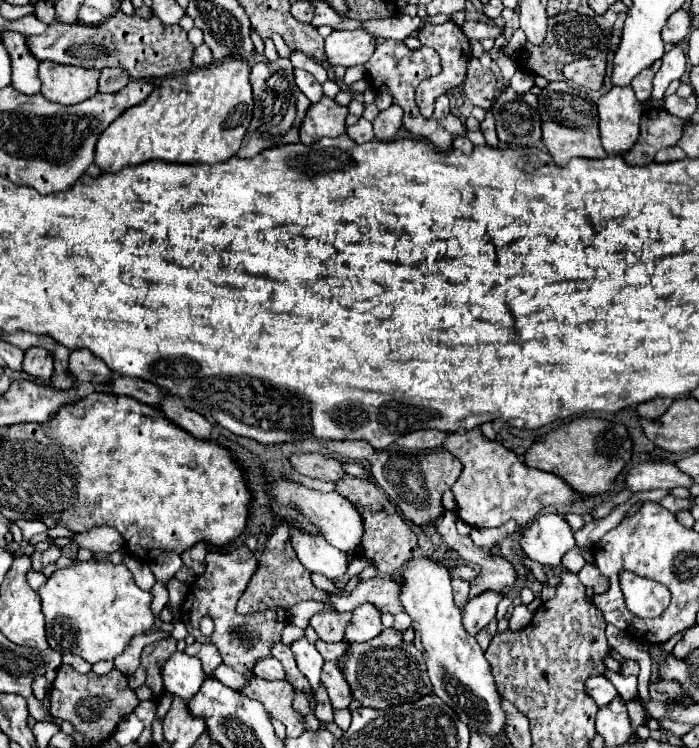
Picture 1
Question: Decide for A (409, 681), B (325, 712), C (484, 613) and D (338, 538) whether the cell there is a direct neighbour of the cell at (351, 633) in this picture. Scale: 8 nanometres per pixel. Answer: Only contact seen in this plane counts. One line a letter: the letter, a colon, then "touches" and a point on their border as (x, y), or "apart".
A: touches (369, 639)
B: apart
C: apart
D: apart

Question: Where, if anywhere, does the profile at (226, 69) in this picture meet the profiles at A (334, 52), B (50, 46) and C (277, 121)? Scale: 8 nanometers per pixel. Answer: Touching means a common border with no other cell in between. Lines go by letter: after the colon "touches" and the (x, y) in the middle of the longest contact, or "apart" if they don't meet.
A: apart
B: touches (176, 74)
C: touches (252, 111)

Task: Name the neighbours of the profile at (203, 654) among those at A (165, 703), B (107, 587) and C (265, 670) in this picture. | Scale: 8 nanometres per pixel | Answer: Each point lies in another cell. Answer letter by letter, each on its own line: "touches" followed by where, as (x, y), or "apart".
A: apart
B: apart
C: apart

